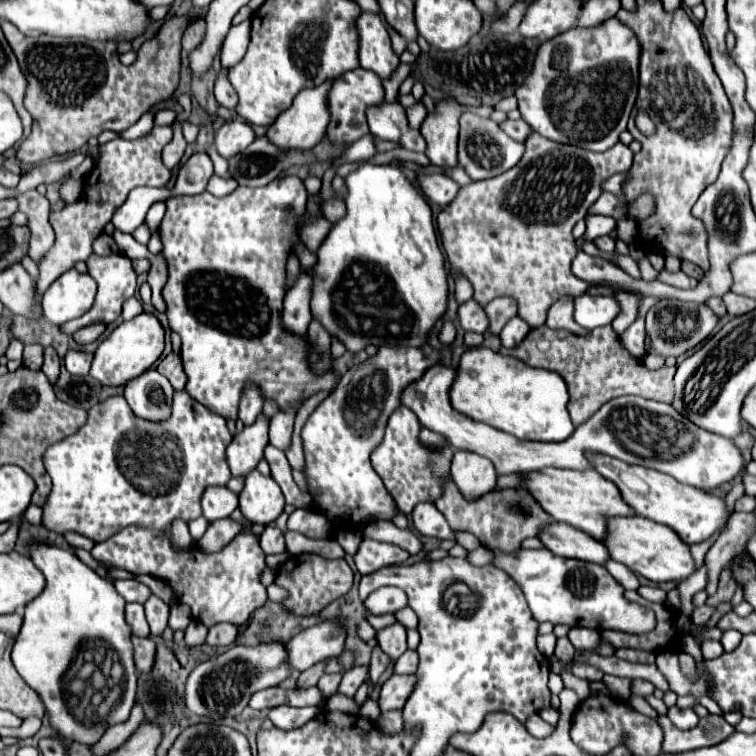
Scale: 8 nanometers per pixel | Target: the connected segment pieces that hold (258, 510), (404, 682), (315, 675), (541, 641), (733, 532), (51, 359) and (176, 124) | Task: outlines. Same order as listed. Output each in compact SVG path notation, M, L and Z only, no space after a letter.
M257 469L245 477L245 487L239 493L239 509L253 525L273 523L285 507L285 497L273 477L261 475Z
M393 675L383 685L381 695L379 695L381 711L403 709L403 705L407 703L407 699L415 687L415 679L417 679L417 675Z
M325 659L323 663L315 663L315 667L309 667L307 671L303 671L299 675L299 687L313 687L317 685L319 677L325 673L325 665L329 663L329 659Z
M551 633L551 635L539 635L537 637L537 647L539 647L539 651L543 653L543 655L547 655L547 657L551 657L553 655L553 649L555 649L555 635Z
M733 513L725 531L719 535L719 539L713 543L713 547L709 549L709 553L705 555L705 567L707 567L707 595L713 595L717 591L717 581L719 581L719 573L721 569L731 563L733 555L737 555L737 551L745 551L747 539L753 529L753 521L755 515L753 513Z
M45 347L45 363L43 363L41 371L47 375L47 379L51 383L55 383L55 379L59 379L59 355L55 353L53 347Z
M173 121L171 127L173 127L173 139L169 143L169 149L165 149L165 157L163 157L167 169L173 169L181 161L187 147L187 141L183 139L183 133L181 133L181 121Z

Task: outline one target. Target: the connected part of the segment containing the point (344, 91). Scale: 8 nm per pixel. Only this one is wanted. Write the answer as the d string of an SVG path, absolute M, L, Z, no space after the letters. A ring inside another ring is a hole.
M361 67L343 73L339 79L331 81L331 95L327 95L327 105L331 107L331 123L327 125L327 139L331 143L355 143L369 133L365 111L367 107L383 103L383 85L373 71L363 71Z

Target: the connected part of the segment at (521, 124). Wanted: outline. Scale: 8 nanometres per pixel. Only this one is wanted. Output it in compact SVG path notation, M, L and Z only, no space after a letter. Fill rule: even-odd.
M507 119L507 121L503 121L503 123L499 123L499 127L509 135L509 137L513 137L515 141L525 141L527 139L527 135L531 133L531 127L523 121L523 119L519 119L519 121L511 121L511 119Z

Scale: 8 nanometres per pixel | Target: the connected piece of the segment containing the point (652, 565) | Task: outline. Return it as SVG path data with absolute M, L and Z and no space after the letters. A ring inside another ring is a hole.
M629 515L629 517L611 519L611 531L607 533L607 539L601 539L601 543L607 547L613 561L627 565L633 573L643 575L653 583L683 581L695 569L689 545L685 545L673 529L653 523L647 517Z

